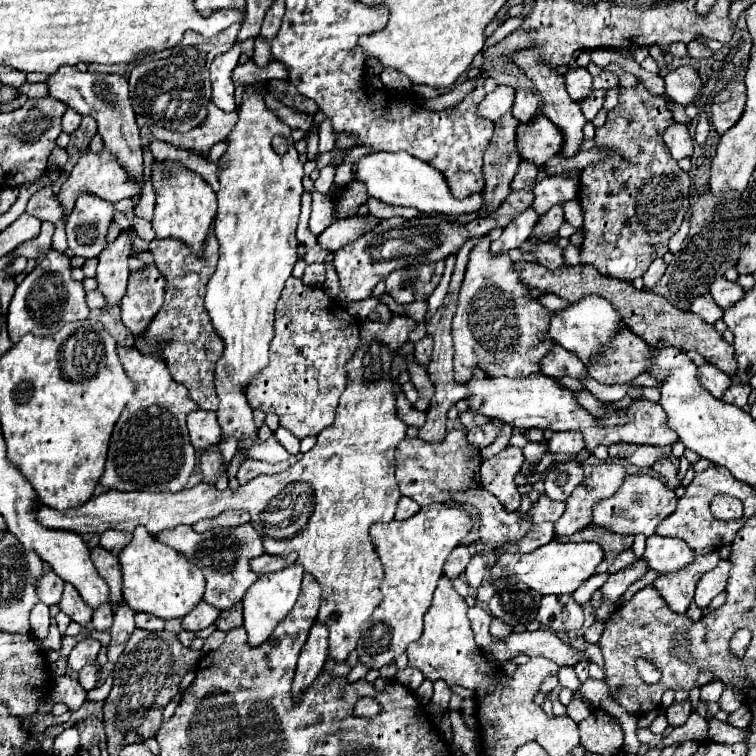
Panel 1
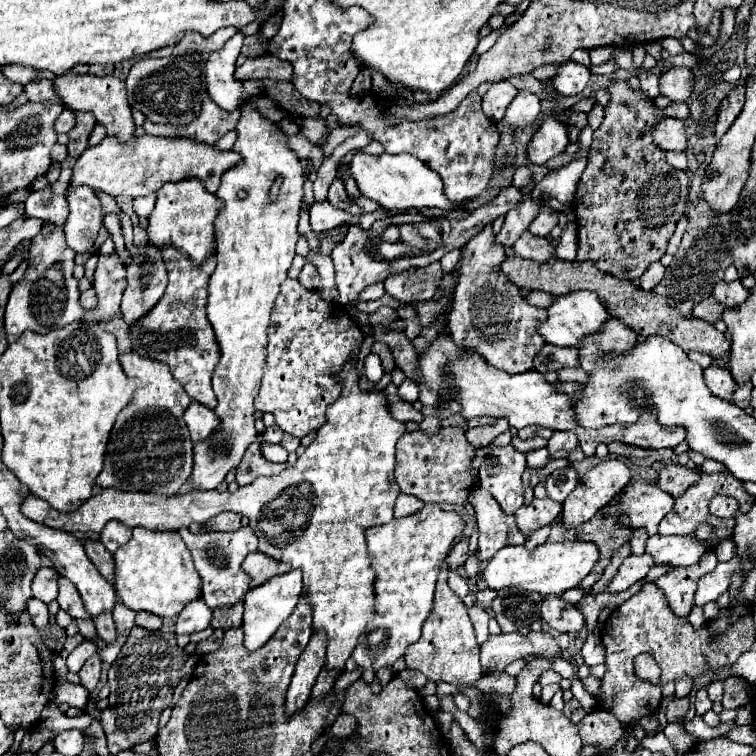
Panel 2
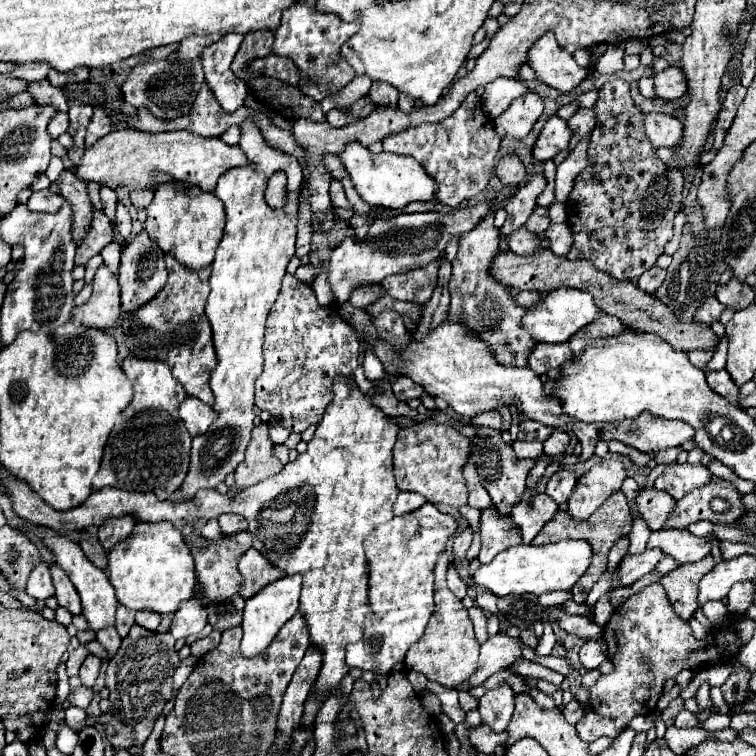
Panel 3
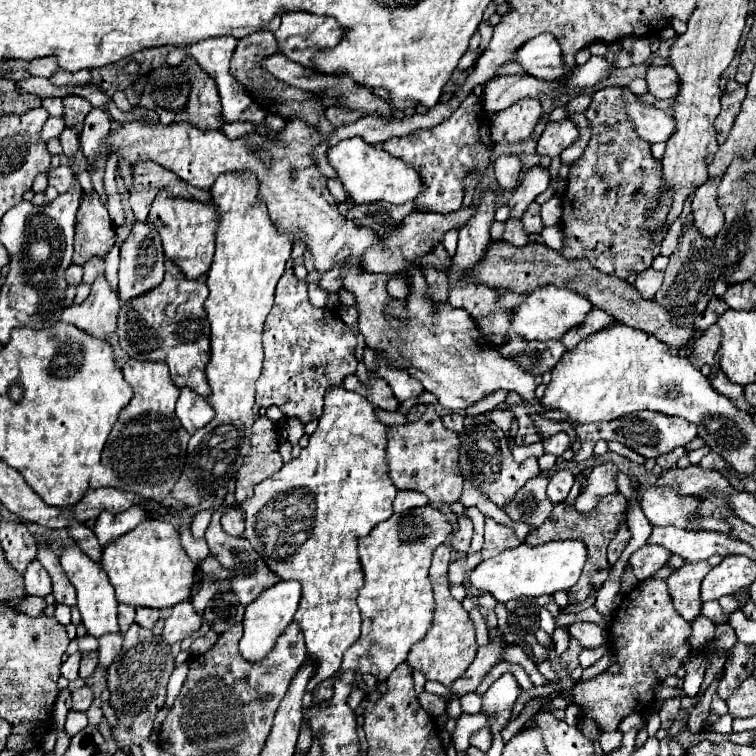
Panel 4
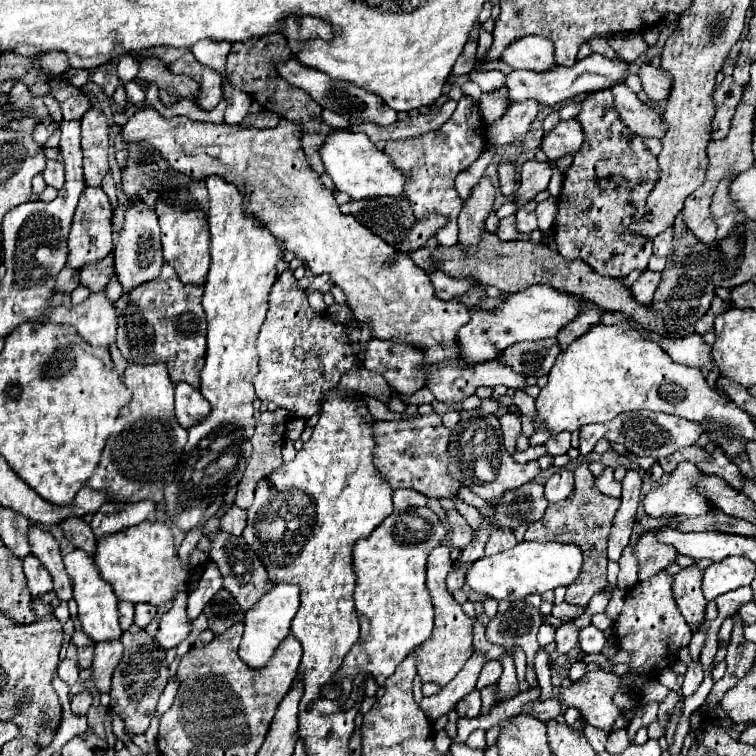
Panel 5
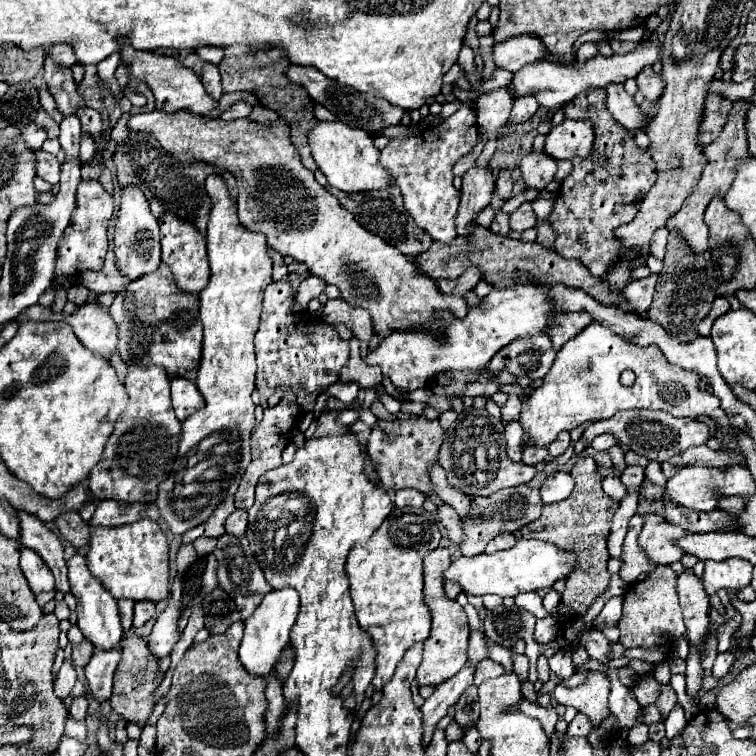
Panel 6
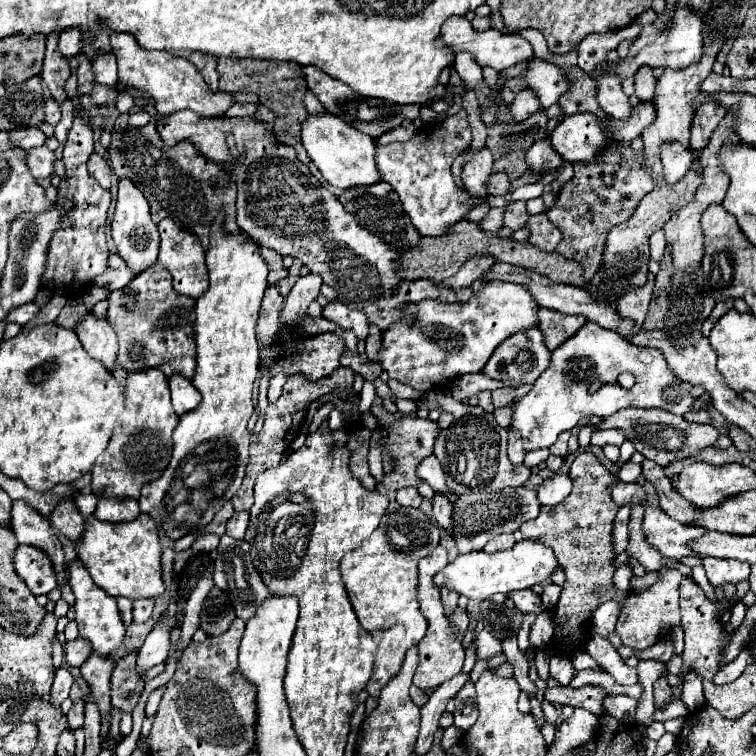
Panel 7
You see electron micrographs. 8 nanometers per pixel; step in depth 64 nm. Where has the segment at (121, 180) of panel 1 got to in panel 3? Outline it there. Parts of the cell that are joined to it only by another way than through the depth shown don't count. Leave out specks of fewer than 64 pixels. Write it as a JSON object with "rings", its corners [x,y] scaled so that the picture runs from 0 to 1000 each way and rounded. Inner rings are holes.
{"rings":[[[175,169],[148,172],[138,183],[132,183],[122,196],[111,198],[106,217],[101,222],[101,235],[111,241],[127,241],[140,249],[169,249],[177,251],[198,251],[204,246],[204,230],[217,228],[235,241],[249,241],[265,246],[270,254],[283,254],[288,233],[312,220],[336,220],[325,212],[323,201],[315,193],[302,193],[291,183],[270,185],[265,180],[254,180],[254,175],[214,175],[214,177],[193,177]]]}

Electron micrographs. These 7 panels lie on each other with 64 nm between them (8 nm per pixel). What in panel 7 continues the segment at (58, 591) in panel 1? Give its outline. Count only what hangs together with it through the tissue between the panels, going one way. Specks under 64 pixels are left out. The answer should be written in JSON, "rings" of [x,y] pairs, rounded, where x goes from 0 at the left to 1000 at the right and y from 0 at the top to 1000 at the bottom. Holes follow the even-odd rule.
{"rings":[[[24,722],[19,733],[19,751],[45,788],[63,786],[77,775],[71,751],[63,746],[63,735],[58,735],[50,725]]]}

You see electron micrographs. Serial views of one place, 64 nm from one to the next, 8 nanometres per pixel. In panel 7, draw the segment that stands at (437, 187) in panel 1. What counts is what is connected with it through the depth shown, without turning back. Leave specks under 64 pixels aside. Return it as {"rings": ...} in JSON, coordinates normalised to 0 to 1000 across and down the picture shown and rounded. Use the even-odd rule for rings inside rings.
{"rings":[[[439,151],[426,153],[407,153],[407,159],[399,167],[399,190],[410,206],[410,212],[421,220],[429,238],[444,249],[468,249],[468,246],[492,246],[503,241],[503,228],[495,214],[497,190],[495,185],[460,167],[455,159]]]}

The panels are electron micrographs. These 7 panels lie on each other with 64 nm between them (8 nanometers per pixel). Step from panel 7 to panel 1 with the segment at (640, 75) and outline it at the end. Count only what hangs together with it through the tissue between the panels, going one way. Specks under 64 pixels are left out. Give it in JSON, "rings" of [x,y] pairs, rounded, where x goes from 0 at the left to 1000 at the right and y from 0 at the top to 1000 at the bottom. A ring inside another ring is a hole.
{"rings":[[[899,87],[889,93],[886,98],[881,98],[878,108],[881,108],[884,130],[902,140],[915,138],[929,119],[929,106],[915,87]]]}

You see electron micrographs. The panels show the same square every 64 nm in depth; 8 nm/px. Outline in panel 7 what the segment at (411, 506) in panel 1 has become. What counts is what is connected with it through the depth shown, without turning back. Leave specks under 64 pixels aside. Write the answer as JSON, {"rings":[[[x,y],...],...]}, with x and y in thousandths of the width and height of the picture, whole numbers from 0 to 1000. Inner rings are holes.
{"rings":[[[532,646],[532,648],[526,648],[526,653],[524,653],[524,664],[526,664],[529,669],[556,669],[558,656],[553,653],[550,646]]]}

